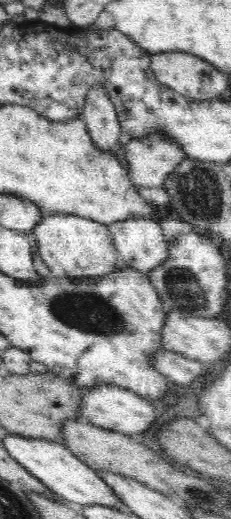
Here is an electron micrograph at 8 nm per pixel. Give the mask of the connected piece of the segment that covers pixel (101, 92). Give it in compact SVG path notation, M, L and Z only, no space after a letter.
M97 84L88 91L81 116L94 145L117 158L122 144L119 139L121 128L114 103L110 101L104 85Z

